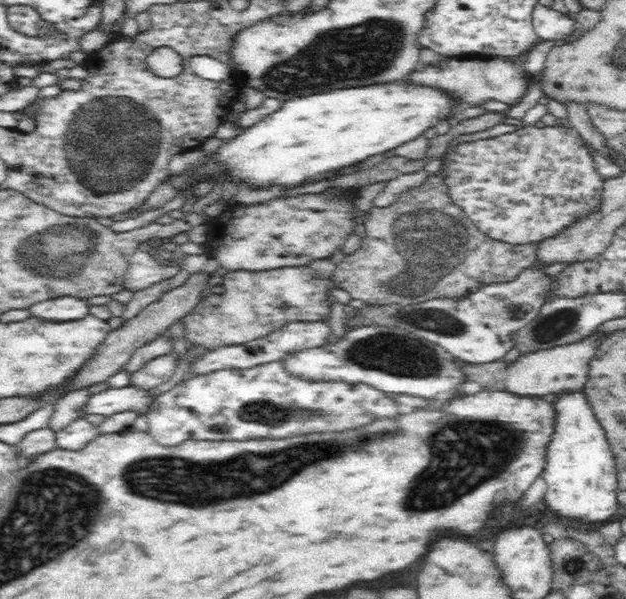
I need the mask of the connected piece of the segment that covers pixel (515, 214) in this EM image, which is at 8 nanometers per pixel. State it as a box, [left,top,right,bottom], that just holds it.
[444,126,604,245]

